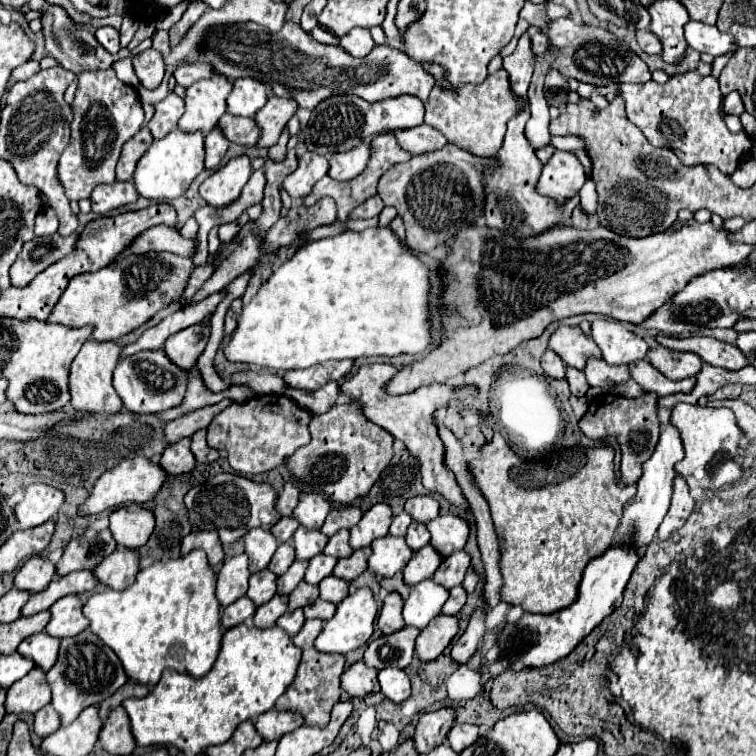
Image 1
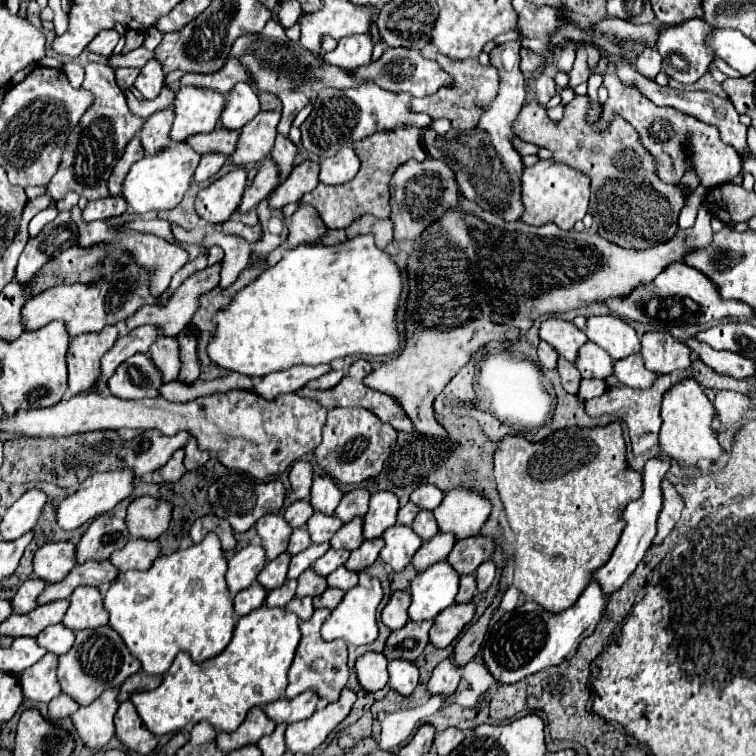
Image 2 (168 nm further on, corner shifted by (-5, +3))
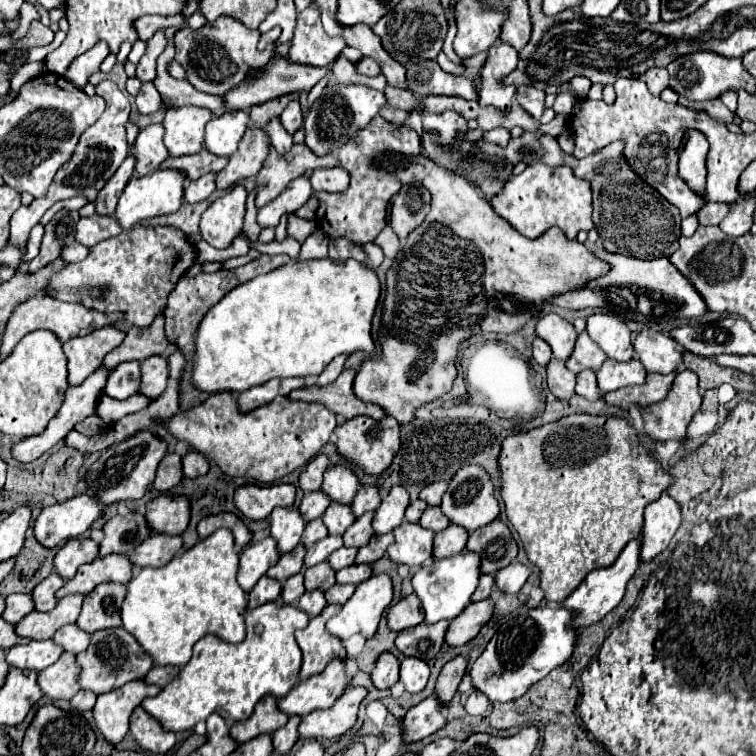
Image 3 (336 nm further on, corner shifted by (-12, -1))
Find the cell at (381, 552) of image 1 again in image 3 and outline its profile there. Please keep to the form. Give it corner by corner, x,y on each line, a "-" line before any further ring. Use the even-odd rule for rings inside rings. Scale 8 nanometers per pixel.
404,521
394,529
394,537
396,541
392,543
392,547
388,547
388,555
392,561
418,567
432,557
434,531
424,529
420,523

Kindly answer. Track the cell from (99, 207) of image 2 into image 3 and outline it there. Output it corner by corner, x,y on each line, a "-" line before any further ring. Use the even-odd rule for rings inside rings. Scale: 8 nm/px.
92,215
92,217
82,217
76,225
76,241
84,247
94,247
96,243
110,239
120,233
120,227
116,227
116,221
112,217
104,215

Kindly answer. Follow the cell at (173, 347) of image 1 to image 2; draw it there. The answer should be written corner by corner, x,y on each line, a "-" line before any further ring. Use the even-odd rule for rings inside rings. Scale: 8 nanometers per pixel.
159,337
157,343
153,343
153,349
149,349
149,357
161,367
161,373
165,375
165,383
179,377
181,371
181,349
177,337

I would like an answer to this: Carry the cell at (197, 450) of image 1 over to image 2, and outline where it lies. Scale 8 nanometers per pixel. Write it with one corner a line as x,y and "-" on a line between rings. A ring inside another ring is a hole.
191,437
185,445
185,467
191,471
191,469
199,469
203,467
205,463
209,461
209,453
207,451
201,451
197,447
197,439

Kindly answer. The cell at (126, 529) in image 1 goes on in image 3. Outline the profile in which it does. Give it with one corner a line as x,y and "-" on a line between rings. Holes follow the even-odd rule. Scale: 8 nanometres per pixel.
160,495
146,505
146,519
156,533
180,535
190,521
190,501
186,495

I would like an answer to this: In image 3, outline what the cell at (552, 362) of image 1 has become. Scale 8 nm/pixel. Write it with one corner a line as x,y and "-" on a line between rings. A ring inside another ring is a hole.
536,337
532,343
532,357
538,365
546,365
548,359
552,357
552,349
548,347
548,343
544,343
544,339

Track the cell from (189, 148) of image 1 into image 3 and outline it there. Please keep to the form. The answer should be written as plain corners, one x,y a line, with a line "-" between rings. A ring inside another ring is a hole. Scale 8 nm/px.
154,171
152,175
146,175
144,179
130,179
124,187
124,193
118,199
114,219
122,229
134,227
142,219
150,219
156,215
170,215
176,213
182,205
184,197
184,175
180,171

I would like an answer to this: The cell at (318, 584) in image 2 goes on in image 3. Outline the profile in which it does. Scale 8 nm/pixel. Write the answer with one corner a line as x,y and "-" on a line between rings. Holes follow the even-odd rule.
322,561
314,567
308,567
302,571
304,573
304,585
306,585
306,591
328,591
334,583
336,583
336,571
330,567
328,561

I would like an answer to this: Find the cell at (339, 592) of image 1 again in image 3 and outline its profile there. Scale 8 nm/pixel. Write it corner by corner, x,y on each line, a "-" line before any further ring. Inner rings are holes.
350,565
350,567
344,567
340,571
336,571
336,581
338,583
362,583
366,581
368,577
372,575
372,567
370,565

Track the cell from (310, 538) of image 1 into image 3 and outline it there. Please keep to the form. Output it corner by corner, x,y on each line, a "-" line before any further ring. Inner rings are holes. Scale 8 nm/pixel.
330,503
330,507
324,513
324,525
328,527
330,535
342,535
346,531
346,527
350,527
354,523
354,513
350,509
350,505
342,505
342,503

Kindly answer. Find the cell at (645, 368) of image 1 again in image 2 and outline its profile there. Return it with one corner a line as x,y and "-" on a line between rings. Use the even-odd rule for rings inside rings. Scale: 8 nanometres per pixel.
629,355
625,359
615,361
615,373
613,373
623,385
637,387
637,389
649,389
659,373
653,373
645,367
641,355

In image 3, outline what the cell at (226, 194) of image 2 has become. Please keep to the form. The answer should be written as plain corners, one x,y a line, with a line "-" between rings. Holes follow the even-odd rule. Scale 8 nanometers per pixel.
234,185
224,197
218,197
200,219
200,237
216,249
226,249
242,231
246,189

